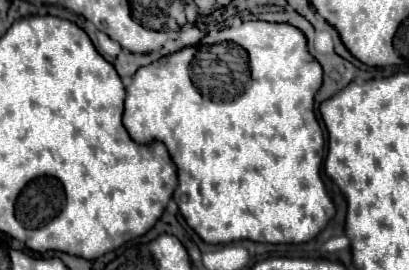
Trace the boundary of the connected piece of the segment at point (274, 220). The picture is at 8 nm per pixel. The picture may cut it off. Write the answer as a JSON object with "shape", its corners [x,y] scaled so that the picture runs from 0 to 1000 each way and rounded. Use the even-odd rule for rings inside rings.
{"shape":[[[611,78],[592,85],[592,100],[577,115],[572,159],[543,159],[543,167],[469,167],[450,174],[421,204],[406,204],[357,248],[342,248],[323,307],[308,322],[308,404],[298,456],[313,485],[313,500],[342,530],[342,537],[372,537],[377,522],[391,522],[406,537],[430,633],[435,633],[435,693],[425,707],[425,744],[435,752],[435,774],[450,804],[450,819],[489,870],[504,900],[567,900],[567,893],[626,893],[626,900],[743,900],[768,885],[792,833],[817,796],[817,752],[797,722],[797,693],[782,656],[782,619],[792,596],[792,507],[787,478],[768,426],[768,344],[787,315],[787,248],[782,233],[753,196],[748,181],[748,137],[733,107],[699,93],[699,85],[650,85],[650,78]]]}

